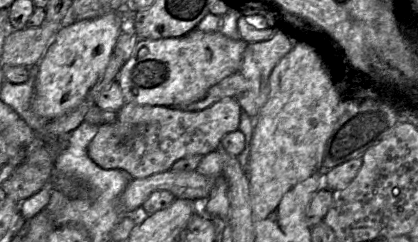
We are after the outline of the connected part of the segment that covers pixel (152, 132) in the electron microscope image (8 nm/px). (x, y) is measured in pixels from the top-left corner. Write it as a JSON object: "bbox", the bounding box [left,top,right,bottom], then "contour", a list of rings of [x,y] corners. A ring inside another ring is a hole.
{"bbox":[88,98,242,179],"contour":[[[227,98],[214,103],[206,109],[188,111],[176,107],[141,105],[134,102],[125,102],[116,112],[116,118],[123,123],[133,125],[133,133],[120,140],[114,134],[113,122],[99,126],[97,134],[88,145],[89,157],[104,169],[117,169],[128,173],[132,179],[145,178],[153,174],[169,171],[173,164],[187,156],[205,156],[220,147],[222,138],[239,128],[242,108],[236,98]]]}

